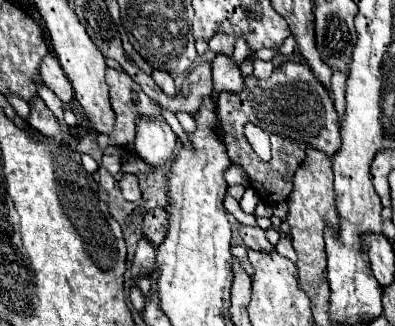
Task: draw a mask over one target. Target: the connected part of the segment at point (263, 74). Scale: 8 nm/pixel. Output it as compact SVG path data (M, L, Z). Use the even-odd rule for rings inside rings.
M253 60L253 76L259 80L267 80L273 72L273 64L271 62L263 62L263 60Z

